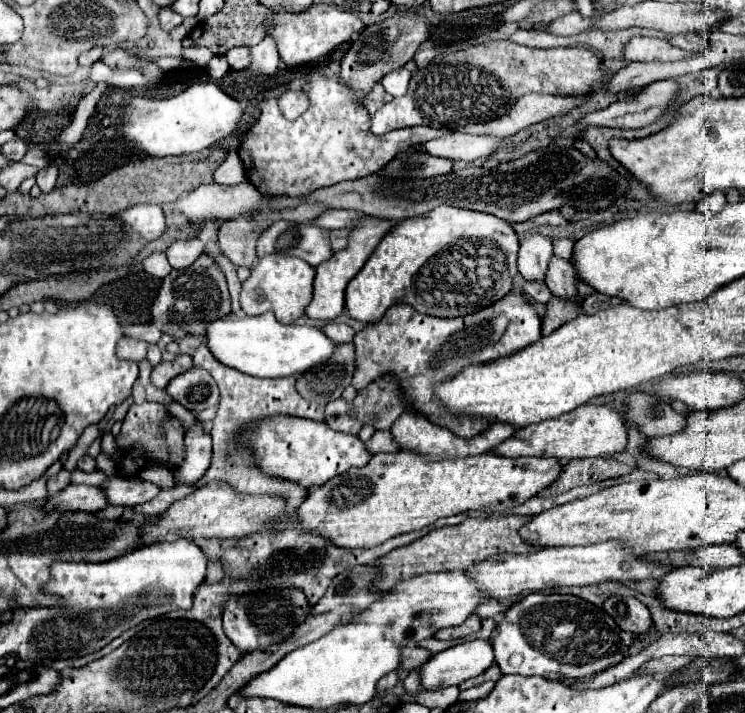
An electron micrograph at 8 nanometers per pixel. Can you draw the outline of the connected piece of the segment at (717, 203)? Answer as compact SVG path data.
M714 192L710 198L706 198L706 202L700 202L696 210L704 214L716 214L724 208L724 204L726 204L726 196L722 192Z

